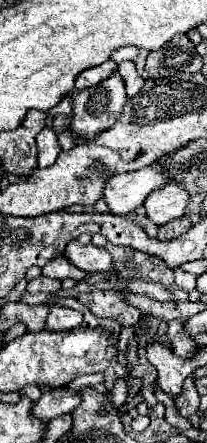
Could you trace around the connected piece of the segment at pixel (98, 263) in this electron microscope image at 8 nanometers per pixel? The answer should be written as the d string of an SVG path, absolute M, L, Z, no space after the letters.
M77 239L70 241L65 248L65 259L71 261L75 267L97 273L97 271L109 271L111 269L111 255L103 247L95 247L93 243L81 245Z

